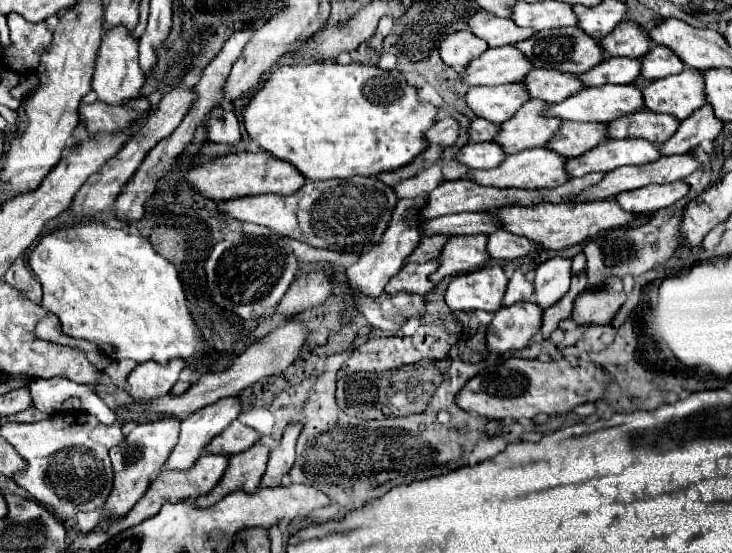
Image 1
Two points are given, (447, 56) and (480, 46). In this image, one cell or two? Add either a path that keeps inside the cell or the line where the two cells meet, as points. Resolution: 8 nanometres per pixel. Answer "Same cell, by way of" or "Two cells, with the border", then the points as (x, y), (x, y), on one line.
Same cell, by way of (461, 56), (475, 45)

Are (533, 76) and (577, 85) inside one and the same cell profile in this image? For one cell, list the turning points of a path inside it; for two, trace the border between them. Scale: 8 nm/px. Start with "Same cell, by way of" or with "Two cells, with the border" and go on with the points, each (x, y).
Same cell, by way of (555, 79)

